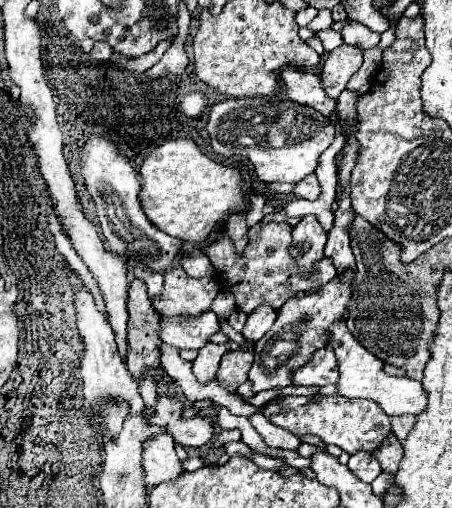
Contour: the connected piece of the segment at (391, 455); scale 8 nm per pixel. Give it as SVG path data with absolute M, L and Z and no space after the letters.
M395 434L389 436L389 444L385 444L385 448L381 448L381 452L377 452L375 456L375 460L379 460L379 464L383 466L383 472L391 472L391 474L397 472L401 458L403 458L403 448L397 442Z

